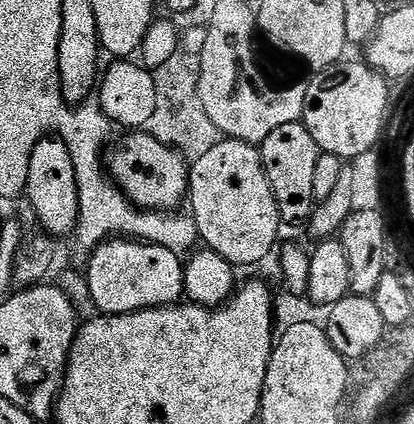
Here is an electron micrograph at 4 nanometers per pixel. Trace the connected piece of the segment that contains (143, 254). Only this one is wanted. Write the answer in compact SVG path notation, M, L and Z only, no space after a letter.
M113 238L91 251L86 269L90 296L101 315L129 314L159 306L177 305L185 297L181 255L149 242Z

